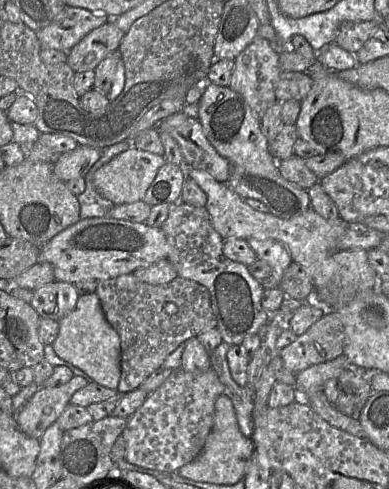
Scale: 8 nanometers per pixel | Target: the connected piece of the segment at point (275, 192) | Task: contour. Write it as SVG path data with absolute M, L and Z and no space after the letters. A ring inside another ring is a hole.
M208 83L198 102L198 119L208 141L231 163L231 174L226 184L239 196L262 202L268 207L268 213L283 219L298 216L310 208L308 189L302 189L282 177L258 117L239 93L230 86Z

